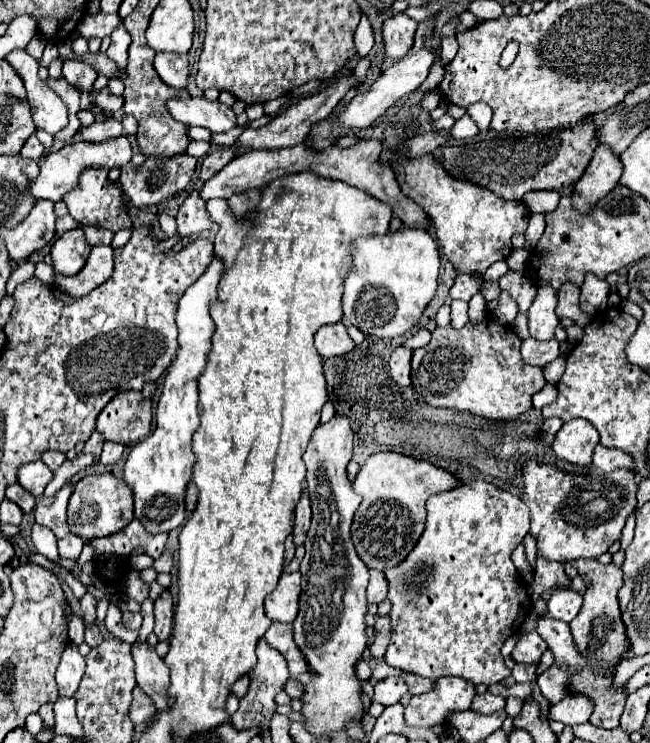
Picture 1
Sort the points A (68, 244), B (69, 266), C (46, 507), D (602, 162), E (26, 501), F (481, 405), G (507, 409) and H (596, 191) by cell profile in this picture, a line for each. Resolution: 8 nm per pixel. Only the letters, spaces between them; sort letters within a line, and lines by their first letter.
A B
C
D H
E
F G

